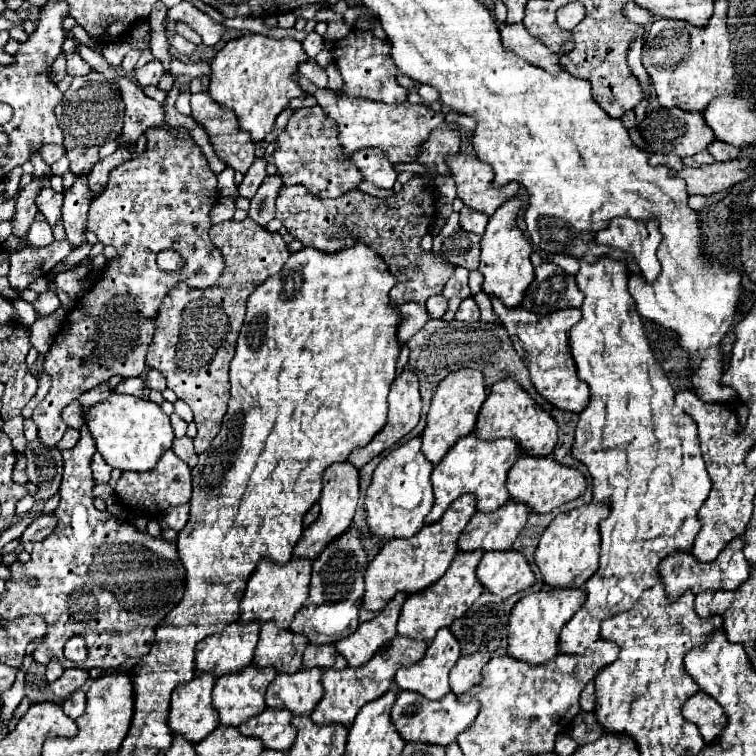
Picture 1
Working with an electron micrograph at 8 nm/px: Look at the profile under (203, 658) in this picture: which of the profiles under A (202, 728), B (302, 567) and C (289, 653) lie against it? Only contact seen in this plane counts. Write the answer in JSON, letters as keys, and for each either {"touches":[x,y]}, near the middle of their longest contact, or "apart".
{"A":{"touches":[206,675]},"B":{"touches":[248,623]},"C":{"touches":[256,643]}}

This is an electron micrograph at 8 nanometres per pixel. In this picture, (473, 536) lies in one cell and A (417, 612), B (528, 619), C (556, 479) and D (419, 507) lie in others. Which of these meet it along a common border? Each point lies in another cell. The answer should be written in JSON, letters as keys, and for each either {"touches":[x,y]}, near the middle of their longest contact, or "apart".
{"A":{"touches":[470,552]},"B":"apart","C":{"touches":[521,504]},"D":"apart"}

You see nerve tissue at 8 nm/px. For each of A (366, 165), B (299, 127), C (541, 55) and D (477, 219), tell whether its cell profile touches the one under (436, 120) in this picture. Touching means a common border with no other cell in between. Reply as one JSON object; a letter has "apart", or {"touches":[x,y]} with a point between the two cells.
{"A":{"touches":[376,147]},"B":{"touches":[337,128]},"C":"apart","D":"apart"}

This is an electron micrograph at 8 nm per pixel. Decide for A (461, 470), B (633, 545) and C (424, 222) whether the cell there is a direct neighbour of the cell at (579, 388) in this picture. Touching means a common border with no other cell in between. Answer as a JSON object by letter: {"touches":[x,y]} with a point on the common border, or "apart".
{"A":"apart","B":{"touches":[574,362]},"C":"apart"}

